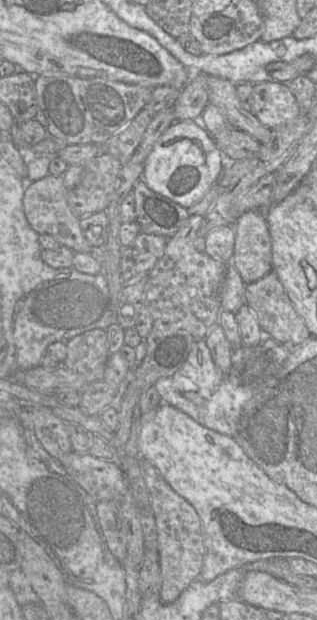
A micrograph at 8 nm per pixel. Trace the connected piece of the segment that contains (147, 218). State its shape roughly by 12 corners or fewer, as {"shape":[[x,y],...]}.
{"shape":[[142,179],[132,195],[140,233],[171,237],[187,209]]}

